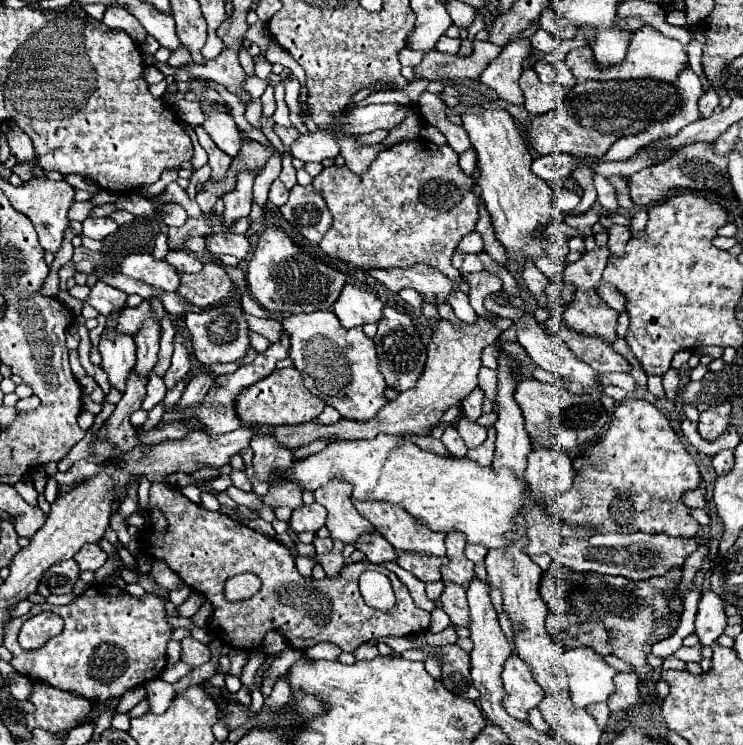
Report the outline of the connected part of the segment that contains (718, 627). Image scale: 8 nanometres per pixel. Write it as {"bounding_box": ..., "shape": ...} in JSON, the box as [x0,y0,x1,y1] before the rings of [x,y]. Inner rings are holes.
{"bounding_box":[696,589,726,645],"shape":[[[706,589],[696,613],[696,635],[702,645],[712,645],[726,627],[726,603],[712,589]]]}

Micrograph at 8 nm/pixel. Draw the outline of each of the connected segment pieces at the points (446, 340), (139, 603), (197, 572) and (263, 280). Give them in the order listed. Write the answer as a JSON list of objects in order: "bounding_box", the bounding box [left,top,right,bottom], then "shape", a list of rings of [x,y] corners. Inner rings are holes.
[{"bounding_box":[264,317,512,449],"shape":[[[480,317],[476,325],[462,323],[460,329],[448,327],[444,319],[436,323],[436,333],[432,335],[432,341],[428,345],[428,359],[426,367],[416,381],[416,387],[404,391],[398,395],[396,401],[390,401],[376,419],[370,419],[368,423],[352,423],[348,419],[340,419],[336,425],[320,425],[316,421],[296,425],[296,427],[268,427],[264,425],[264,431],[272,431],[280,443],[284,443],[288,449],[298,449],[302,445],[308,445],[314,439],[320,437],[334,437],[334,439],[372,439],[380,433],[392,433],[392,435],[430,435],[430,431],[442,421],[444,413],[450,407],[460,407],[462,401],[472,393],[472,389],[478,385],[478,371],[482,367],[480,353],[486,345],[494,343],[502,329],[506,329],[512,321],[510,319],[498,319],[494,325]]]},{"bounding_box":[4,585,172,703],"shape":[[[92,585],[70,605],[32,605],[30,613],[10,619],[4,627],[4,647],[12,653],[10,663],[22,677],[84,695],[96,703],[122,697],[138,683],[160,677],[166,667],[166,641],[170,639],[170,631],[172,627],[164,617],[164,601],[156,595],[146,593],[138,599],[114,585]],[[42,611],[62,615],[64,629],[46,645],[26,651],[18,643],[18,631],[26,619]]]},{"bounding_box":[140,483,432,651],"shape":[[[160,483],[150,487],[150,509],[158,507],[162,509],[162,513],[166,515],[170,527],[168,533],[164,535],[154,535],[150,529],[142,531],[140,541],[144,547],[144,553],[148,553],[154,559],[164,559],[170,569],[174,573],[178,573],[182,577],[182,581],[186,585],[190,585],[194,591],[204,593],[212,605],[214,605],[214,617],[210,621],[210,631],[220,637],[222,641],[226,641],[232,647],[238,649],[256,649],[262,643],[262,637],[270,631],[270,629],[278,629],[292,647],[298,649],[306,649],[310,645],[322,643],[322,641],[330,641],[334,645],[338,645],[342,651],[356,651],[364,641],[370,639],[380,639],[386,635],[394,635],[394,637],[404,637],[410,633],[418,633],[418,631],[426,631],[430,627],[430,619],[432,615],[420,607],[416,607],[416,603],[410,597],[408,587],[392,573],[388,571],[384,565],[374,565],[370,561],[360,561],[360,563],[350,563],[342,569],[340,577],[330,579],[326,577],[324,581],[314,581],[312,579],[304,579],[300,575],[298,579],[298,571],[294,567],[294,559],[290,555],[290,551],[278,543],[276,539],[268,537],[268,535],[260,535],[258,531],[230,519],[224,513],[212,513],[196,503],[192,503],[190,499],[186,499],[180,489],[174,487],[164,487]],[[368,569],[376,569],[380,573],[386,573],[386,577],[392,581],[394,593],[396,593],[396,607],[390,613],[382,613],[382,611],[374,611],[370,607],[366,607],[360,591],[358,591],[358,577],[368,571]],[[244,571],[252,571],[262,579],[262,591],[258,595],[254,595],[252,599],[240,601],[240,603],[230,603],[224,599],[224,583],[228,577],[234,577],[238,573]]]},{"bounding_box":[248,227,346,313],"shape":[[[270,227],[260,235],[258,249],[248,261],[248,289],[250,295],[270,313],[312,313],[330,309],[338,299],[342,285],[346,283],[344,275],[302,253],[296,243],[278,227]]]}]

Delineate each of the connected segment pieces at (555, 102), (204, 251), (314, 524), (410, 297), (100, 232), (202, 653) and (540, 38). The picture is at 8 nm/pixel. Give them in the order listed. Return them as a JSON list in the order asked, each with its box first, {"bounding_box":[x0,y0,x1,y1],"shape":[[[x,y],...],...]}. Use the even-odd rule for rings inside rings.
[{"bounding_box":[520,69,566,115],"shape":[[[524,69],[522,77],[520,77],[520,89],[526,97],[524,107],[532,113],[532,115],[542,115],[548,113],[550,109],[562,105],[566,89],[558,83],[552,85],[544,85],[534,69]]]},{"bounding_box":[186,237,210,257],"shape":[[[194,237],[194,239],[188,239],[186,241],[186,247],[198,255],[198,257],[204,257],[204,255],[210,255],[208,247],[206,247],[206,237]]]},{"bounding_box":[290,503,326,533],"shape":[[[314,503],[314,505],[304,505],[302,509],[296,509],[292,513],[292,519],[290,519],[290,529],[294,533],[304,533],[304,531],[310,531],[310,533],[316,533],[320,527],[324,527],[326,523],[326,511],[322,505]]]},{"bounding_box":[400,289,424,307],"shape":[[[402,289],[400,291],[400,297],[406,301],[406,303],[410,303],[412,307],[422,307],[422,303],[424,303],[424,299],[420,297],[420,293],[418,291],[412,291],[412,289]]]},{"bounding_box":[82,217,118,239],"shape":[[[88,217],[84,219],[84,231],[82,235],[90,237],[90,239],[104,239],[106,235],[114,233],[118,229],[118,223],[110,217],[100,217],[100,219],[94,219],[94,217]]]},{"bounding_box":[180,637,210,667],"shape":[[[184,637],[180,641],[180,645],[182,645],[182,657],[180,659],[192,667],[198,667],[210,659],[210,649],[204,643],[196,641],[194,637]]]},{"bounding_box":[530,29,558,53],"shape":[[[538,29],[538,31],[532,35],[530,43],[532,43],[534,49],[538,49],[538,51],[542,51],[542,53],[554,53],[556,47],[558,47],[556,37],[550,35],[546,29]]]}]

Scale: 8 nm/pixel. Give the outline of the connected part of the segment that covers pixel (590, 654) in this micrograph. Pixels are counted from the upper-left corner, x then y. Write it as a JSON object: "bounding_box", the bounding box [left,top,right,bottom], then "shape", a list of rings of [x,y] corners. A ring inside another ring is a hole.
{"bounding_box":[562,647,616,707],"shape":[[[590,647],[568,649],[566,657],[562,657],[562,667],[566,669],[570,699],[576,707],[606,701],[614,691],[612,677],[616,675],[616,669],[608,667]]]}

